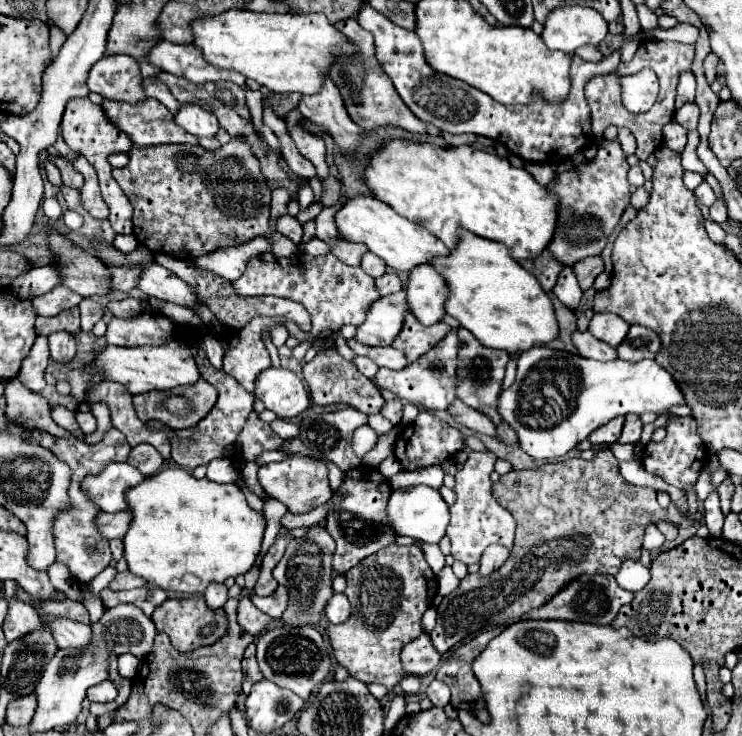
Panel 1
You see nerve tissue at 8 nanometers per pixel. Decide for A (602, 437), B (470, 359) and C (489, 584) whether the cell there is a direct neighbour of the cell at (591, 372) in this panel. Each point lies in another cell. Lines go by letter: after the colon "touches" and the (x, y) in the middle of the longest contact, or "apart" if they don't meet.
A: touches (605, 423)
B: touches (505, 421)
C: touches (554, 460)

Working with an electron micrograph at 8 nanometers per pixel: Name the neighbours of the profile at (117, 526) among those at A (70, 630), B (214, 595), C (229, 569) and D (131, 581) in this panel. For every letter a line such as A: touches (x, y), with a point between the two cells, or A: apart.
A: apart
B: apart
C: touches (130, 523)
D: apart

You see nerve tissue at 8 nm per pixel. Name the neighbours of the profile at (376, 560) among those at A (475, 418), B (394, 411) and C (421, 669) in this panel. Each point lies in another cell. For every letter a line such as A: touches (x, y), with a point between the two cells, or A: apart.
A: apart
B: apart
C: touches (401, 651)

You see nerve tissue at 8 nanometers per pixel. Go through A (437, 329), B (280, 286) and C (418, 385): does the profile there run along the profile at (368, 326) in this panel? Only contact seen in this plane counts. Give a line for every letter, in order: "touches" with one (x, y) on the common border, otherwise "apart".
A: touches (401, 329)
B: touches (367, 311)
C: apart

